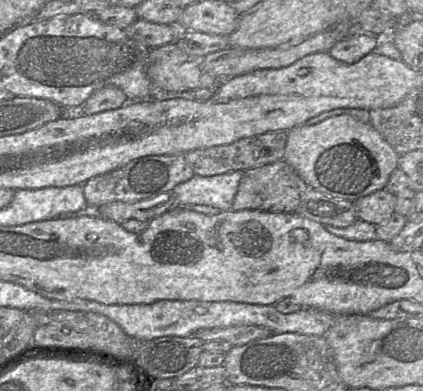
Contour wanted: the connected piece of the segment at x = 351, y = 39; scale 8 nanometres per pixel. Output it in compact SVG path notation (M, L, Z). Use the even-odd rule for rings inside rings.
M368 33L352 34L337 42L328 52L331 57L340 62L354 64L375 51L384 38Z

